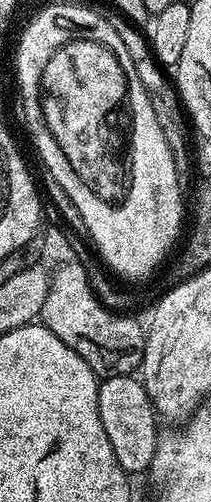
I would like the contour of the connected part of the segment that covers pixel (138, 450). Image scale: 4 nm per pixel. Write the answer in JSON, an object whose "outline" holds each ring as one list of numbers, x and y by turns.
{"outline":[[138,376,103,377,100,380,97,411,101,415,101,427,105,427,105,436,109,438,109,447,113,447,113,455,117,455,117,463,121,463,128,475,135,475,142,467,144,470,153,452,156,434,155,415,151,409,152,399]]}

